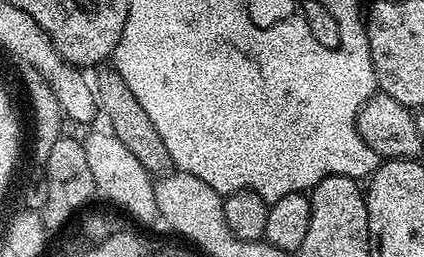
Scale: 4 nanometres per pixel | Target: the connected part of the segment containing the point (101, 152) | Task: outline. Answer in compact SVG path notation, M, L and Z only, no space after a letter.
M90 132L82 140L84 154L88 158L88 167L92 169L92 178L98 187L97 195L111 200L118 208L123 208L125 215L131 221L139 225L147 226L153 220L159 219L156 196L154 194L154 183L151 175L146 173L144 166L140 166L139 160L116 138L113 132Z

